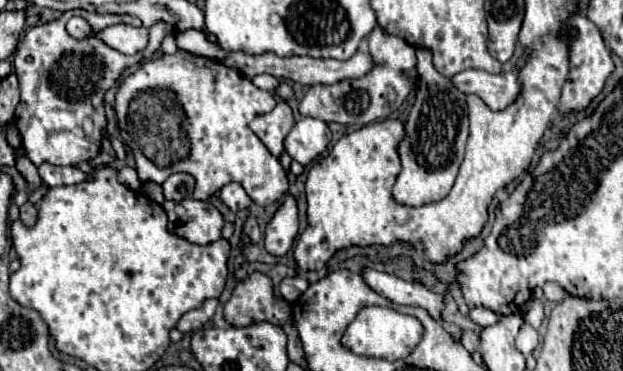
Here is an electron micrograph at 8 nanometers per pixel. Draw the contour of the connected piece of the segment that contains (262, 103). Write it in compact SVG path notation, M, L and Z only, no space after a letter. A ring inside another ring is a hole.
M181 49L173 55L163 55L159 59L151 59L143 63L135 73L123 79L115 95L117 123L123 133L125 145L133 151L141 183L161 185L171 173L189 173L197 181L193 199L207 201L215 191L219 191L231 181L237 181L243 185L245 193L257 205L275 203L285 195L289 187L287 175L279 159L267 151L267 147L261 143L261 139L257 139L257 135L249 127L249 123L257 115L265 115L273 111L275 105L277 101L271 91L259 89L257 85L253 85L251 79L243 77L239 71L225 67L221 61L189 55L187 51ZM147 87L173 89L181 97L181 105L187 117L183 127L191 139L191 155L167 169L159 169L149 159L145 159L143 153L137 149L137 145L131 143L131 137L125 131L127 105L133 97L137 97Z

